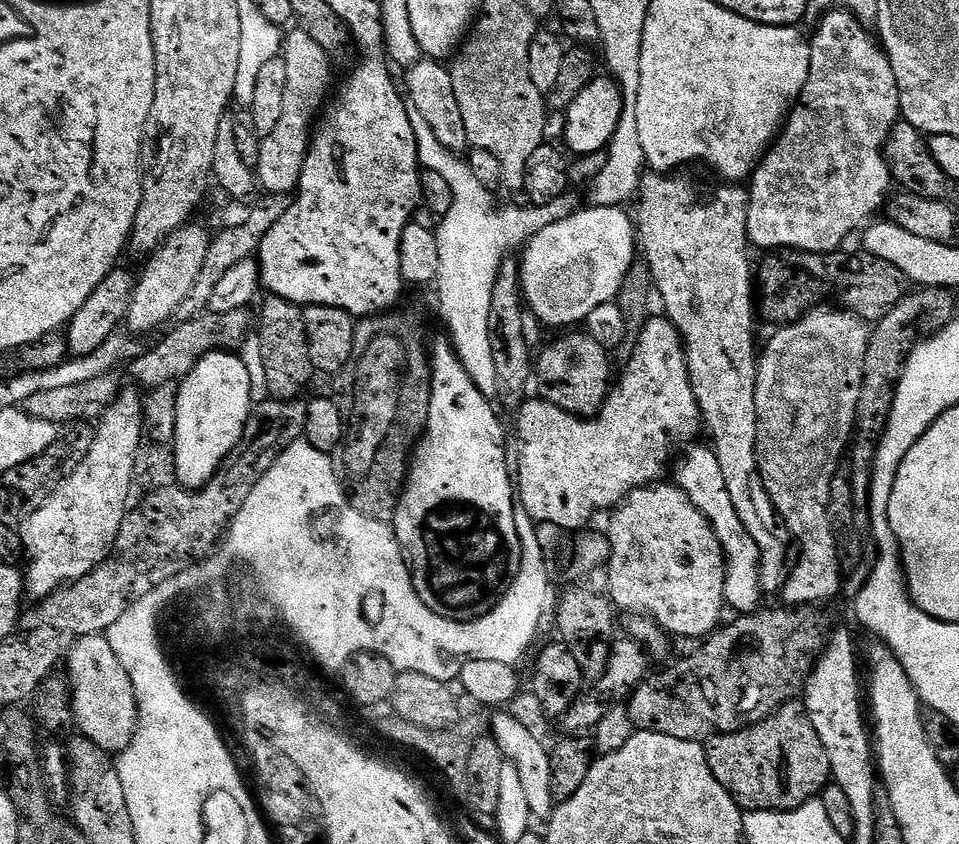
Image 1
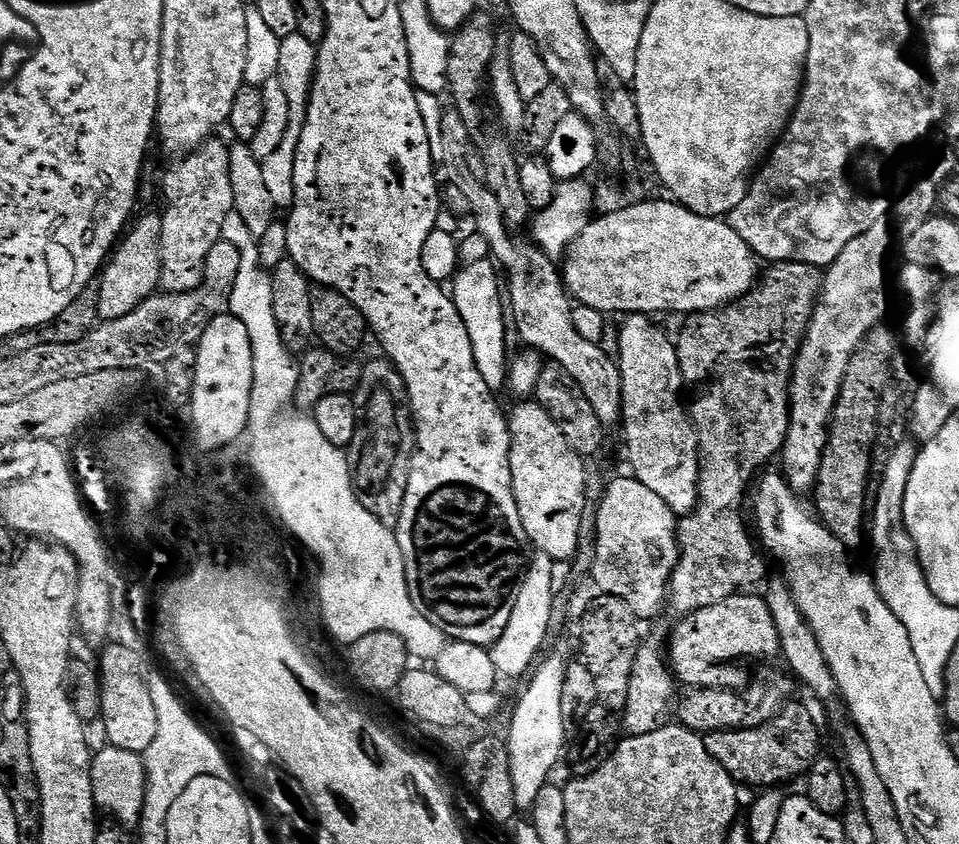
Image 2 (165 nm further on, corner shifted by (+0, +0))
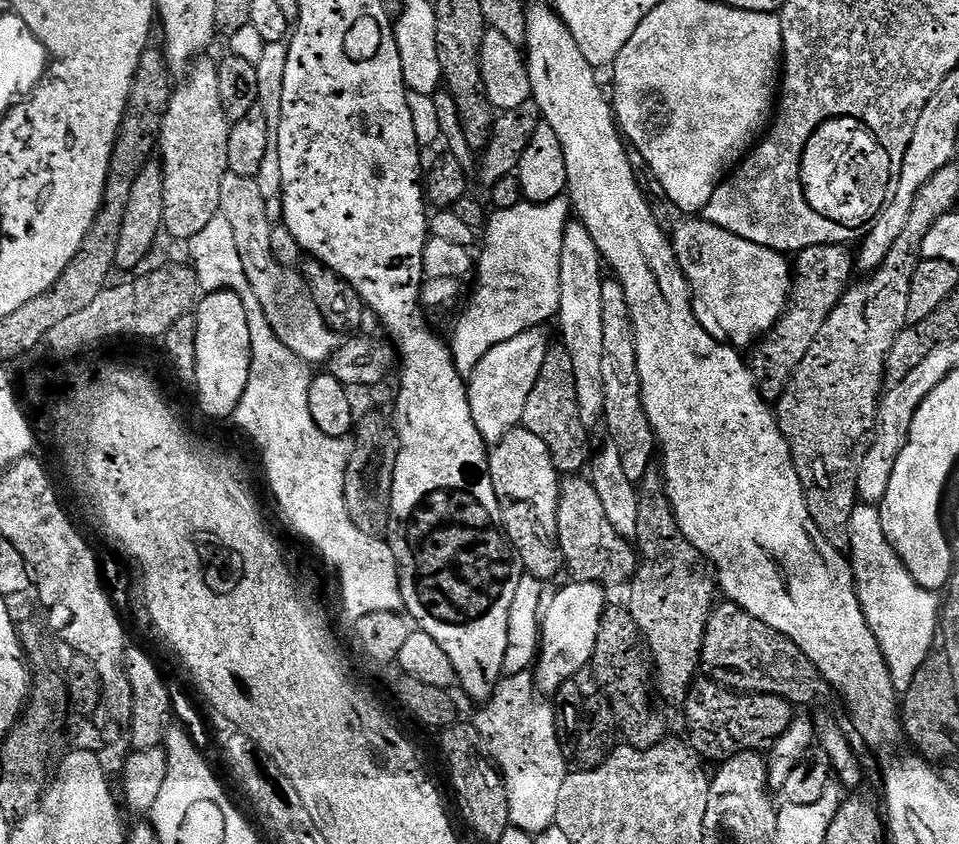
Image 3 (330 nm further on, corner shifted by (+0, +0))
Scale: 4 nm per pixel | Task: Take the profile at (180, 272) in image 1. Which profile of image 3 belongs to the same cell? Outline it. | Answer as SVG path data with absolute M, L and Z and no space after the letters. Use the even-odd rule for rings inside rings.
M206 56L195 61L188 82L173 91L158 145L158 156L161 156L159 159L164 169L163 231L183 242L189 242L202 233L220 211L222 180L229 172L232 124L222 109L219 65L209 58Z

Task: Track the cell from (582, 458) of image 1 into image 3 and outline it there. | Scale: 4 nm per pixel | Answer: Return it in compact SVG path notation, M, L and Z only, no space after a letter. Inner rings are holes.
M523 426L513 428L491 449L488 457L494 490L504 515L504 527L515 555L524 563L524 572L547 582L562 572L558 534L558 502L561 473L556 471L550 450L538 434Z

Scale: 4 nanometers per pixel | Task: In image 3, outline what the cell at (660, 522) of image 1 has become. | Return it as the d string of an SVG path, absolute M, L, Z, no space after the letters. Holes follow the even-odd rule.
M572 474L561 479L558 534L563 563L567 571L569 568L576 575L573 577L577 581L601 586L627 585L636 575L637 549L610 524L610 518L602 508L602 498L598 498L598 490L583 475Z

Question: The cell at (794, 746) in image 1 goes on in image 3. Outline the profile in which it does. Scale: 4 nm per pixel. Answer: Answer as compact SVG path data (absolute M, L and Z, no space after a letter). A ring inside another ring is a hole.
M710 678L692 681L688 695L684 697L682 711L688 723L687 743L708 762L723 762L743 752L763 753L780 739L794 719L793 705L781 696L734 692Z

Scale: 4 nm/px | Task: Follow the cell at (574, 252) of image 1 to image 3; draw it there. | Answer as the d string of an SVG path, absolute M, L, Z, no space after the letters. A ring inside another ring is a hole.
M688 218L685 224L671 233L672 249L676 252L676 261L688 280L692 295L697 301L704 303L704 308L716 319L716 324L725 332L727 339L737 349L745 350L755 340L763 341L776 327L788 310L794 283L794 268L789 257L772 248L758 246L746 238L738 238L738 234L730 234L730 230L722 230L722 226L714 226L703 218Z

